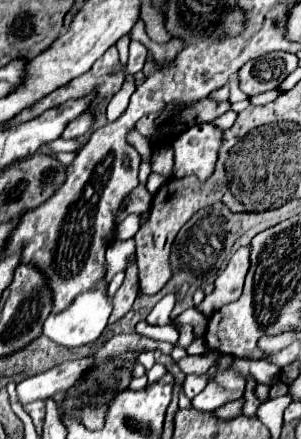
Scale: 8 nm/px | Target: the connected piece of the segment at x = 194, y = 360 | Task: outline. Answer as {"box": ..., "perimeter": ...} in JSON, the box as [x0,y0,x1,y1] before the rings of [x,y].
{"box":[177,350,221,376],"perimeter":[[[209,350],[208,353],[216,354],[188,356],[185,357],[185,360],[179,360],[177,364],[179,364],[179,368],[181,368],[183,372],[187,372],[187,374],[197,374],[197,376],[201,376],[201,374],[205,374],[207,370],[209,370],[209,366],[216,365],[219,356],[221,356],[219,352],[213,352],[213,350]]]}

